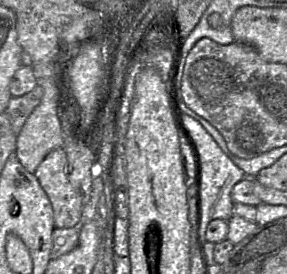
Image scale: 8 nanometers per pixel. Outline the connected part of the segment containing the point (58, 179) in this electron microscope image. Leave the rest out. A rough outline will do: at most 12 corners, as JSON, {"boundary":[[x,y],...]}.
{"boundary":[[63,147],[34,175],[51,202],[55,228],[84,221],[83,197],[69,181]]}

